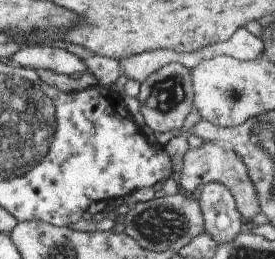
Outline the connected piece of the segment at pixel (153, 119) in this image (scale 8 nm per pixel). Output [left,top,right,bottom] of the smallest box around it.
[136,62,193,133]

